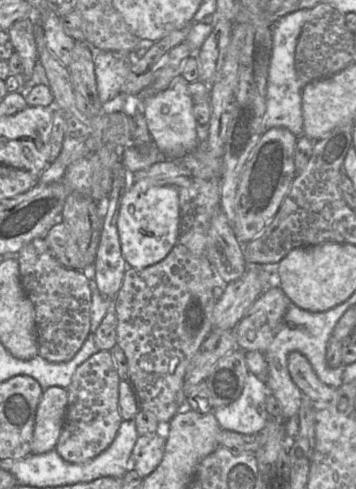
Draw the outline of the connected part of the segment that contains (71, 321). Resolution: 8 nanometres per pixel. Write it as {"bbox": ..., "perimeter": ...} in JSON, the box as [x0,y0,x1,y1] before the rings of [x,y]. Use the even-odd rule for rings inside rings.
{"bbox":[18,238,92,363],"perimeter":[[[36,238],[18,253],[21,284],[35,310],[38,349],[52,363],[70,361],[81,349],[90,330],[92,293],[88,273],[61,265],[44,238]]]}

